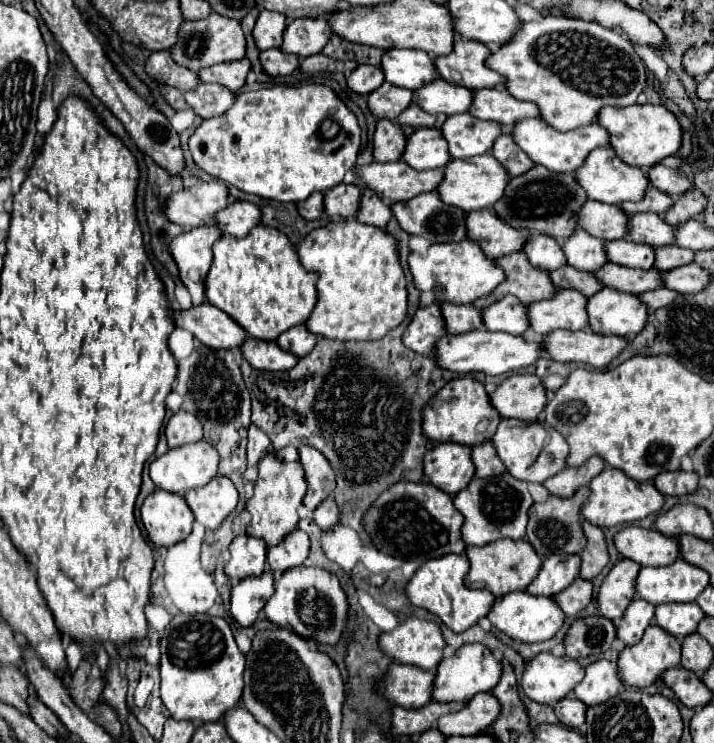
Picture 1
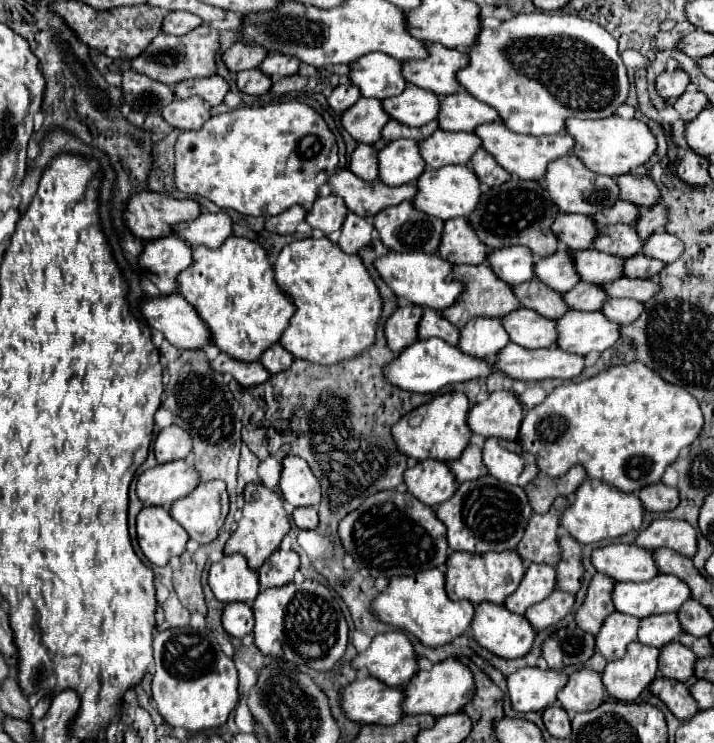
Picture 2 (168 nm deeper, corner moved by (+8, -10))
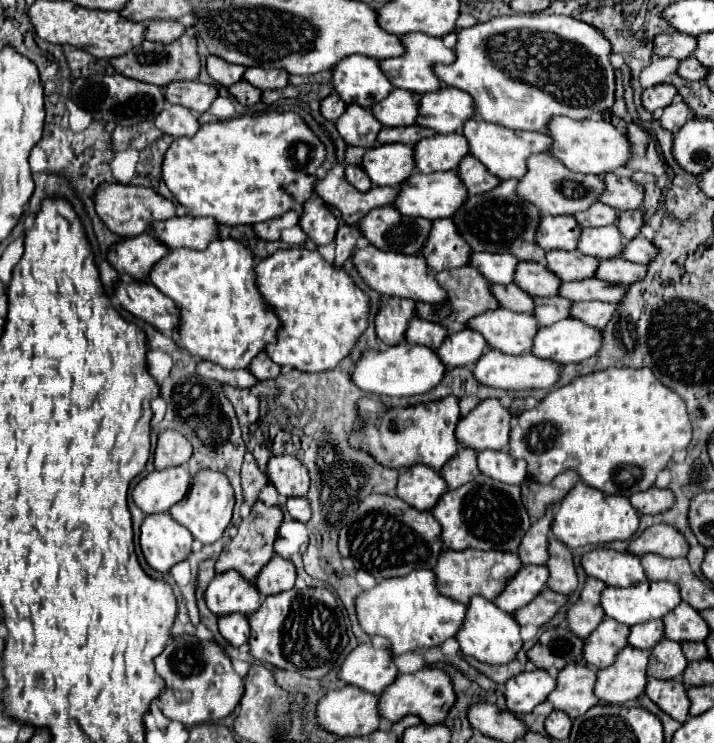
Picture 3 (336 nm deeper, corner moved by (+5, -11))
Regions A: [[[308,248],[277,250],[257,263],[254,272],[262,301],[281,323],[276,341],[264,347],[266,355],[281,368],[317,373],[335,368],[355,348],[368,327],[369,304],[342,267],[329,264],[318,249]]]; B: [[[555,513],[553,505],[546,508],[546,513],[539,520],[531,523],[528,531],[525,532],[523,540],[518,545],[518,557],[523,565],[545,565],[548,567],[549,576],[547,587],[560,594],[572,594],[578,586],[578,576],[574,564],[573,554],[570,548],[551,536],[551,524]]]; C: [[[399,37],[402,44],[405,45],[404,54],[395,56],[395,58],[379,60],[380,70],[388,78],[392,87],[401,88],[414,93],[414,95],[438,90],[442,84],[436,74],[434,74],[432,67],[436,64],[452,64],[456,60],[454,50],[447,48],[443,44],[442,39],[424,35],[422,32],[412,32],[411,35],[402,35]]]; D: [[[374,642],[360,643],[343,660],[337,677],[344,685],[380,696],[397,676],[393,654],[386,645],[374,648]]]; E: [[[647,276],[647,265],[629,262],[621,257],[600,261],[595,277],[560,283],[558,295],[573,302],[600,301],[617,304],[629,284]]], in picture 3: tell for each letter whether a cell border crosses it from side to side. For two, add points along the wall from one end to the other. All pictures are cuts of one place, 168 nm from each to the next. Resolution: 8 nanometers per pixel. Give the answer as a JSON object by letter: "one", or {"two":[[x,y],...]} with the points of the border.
{"A":"one","B":{"two":[[550,535],[547,539],[548,556],[545,564]]},"C":"one","D":"one","E":{"two":[[594,277],[609,283],[621,284],[625,288]]}}

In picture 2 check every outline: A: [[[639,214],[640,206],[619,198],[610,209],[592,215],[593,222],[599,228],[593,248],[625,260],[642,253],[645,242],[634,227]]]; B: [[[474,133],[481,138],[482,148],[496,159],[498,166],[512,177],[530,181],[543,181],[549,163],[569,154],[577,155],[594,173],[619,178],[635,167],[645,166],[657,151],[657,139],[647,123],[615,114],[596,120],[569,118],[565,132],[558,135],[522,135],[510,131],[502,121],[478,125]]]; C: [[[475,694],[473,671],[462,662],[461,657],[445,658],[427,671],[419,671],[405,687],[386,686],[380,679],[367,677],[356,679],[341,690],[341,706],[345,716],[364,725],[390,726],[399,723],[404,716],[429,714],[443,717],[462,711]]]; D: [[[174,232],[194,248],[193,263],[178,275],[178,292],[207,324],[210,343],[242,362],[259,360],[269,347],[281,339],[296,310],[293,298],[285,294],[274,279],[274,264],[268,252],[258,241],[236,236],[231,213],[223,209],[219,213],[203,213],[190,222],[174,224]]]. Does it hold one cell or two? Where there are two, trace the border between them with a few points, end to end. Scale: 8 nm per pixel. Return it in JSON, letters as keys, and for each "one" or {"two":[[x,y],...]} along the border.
{"A":{"two":[[633,225],[613,223],[599,228]]},"B":{"two":[[565,132],[568,132],[573,137],[574,153]]},"C":{"two":[[404,687],[401,709],[405,715]]},"D":{"two":[[233,234],[219,246],[209,247],[200,245],[194,248]]}}

